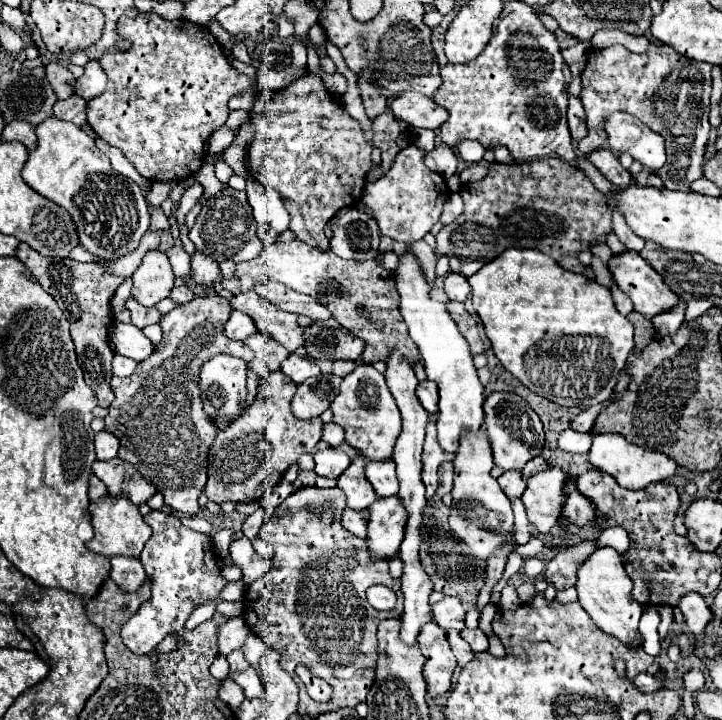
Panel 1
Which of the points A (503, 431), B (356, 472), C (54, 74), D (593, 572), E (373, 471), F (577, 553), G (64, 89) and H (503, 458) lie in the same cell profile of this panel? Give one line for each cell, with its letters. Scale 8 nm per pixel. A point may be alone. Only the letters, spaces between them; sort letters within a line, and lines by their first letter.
A H
B
C G
D
E
F

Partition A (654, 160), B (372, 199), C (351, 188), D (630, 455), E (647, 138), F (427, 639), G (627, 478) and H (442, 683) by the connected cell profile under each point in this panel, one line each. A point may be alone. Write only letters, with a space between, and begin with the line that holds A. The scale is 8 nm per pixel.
A E
B
C
D G
F H

